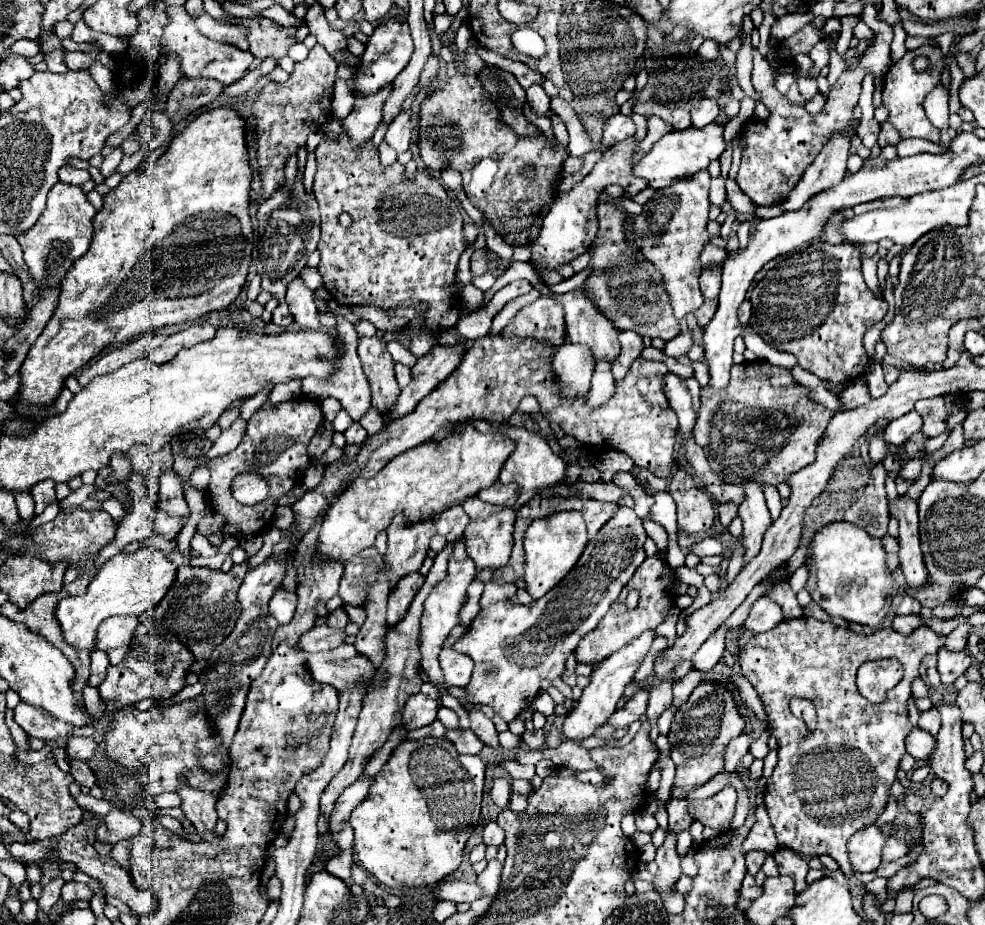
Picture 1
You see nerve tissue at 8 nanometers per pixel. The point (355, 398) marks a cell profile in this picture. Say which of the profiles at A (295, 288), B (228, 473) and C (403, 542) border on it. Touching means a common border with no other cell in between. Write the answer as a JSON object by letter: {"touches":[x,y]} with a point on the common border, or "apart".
{"A":{"touches":[316,305]},"B":{"touches":[310,399]},"C":"apart"}

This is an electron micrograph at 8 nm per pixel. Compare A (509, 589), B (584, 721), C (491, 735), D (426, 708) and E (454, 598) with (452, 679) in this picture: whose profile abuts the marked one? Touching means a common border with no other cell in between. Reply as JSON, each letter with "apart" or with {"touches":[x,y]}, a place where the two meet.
{"A":"apart","B":"apart","C":"apart","D":"apart","E":{"touches":[441,668]}}

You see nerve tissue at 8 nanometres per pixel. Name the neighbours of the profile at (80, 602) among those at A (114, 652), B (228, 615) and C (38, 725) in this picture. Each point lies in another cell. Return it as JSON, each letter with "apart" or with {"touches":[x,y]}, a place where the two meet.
{"A":{"touches":[106,619]},"B":{"touches":[162,597]},"C":"apart"}

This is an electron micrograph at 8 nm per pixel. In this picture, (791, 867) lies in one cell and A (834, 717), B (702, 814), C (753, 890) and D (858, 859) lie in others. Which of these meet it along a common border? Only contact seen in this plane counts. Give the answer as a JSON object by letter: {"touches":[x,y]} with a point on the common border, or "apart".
{"A":{"touches":[791,848]},"B":"apart","C":"apart","D":"apart"}

